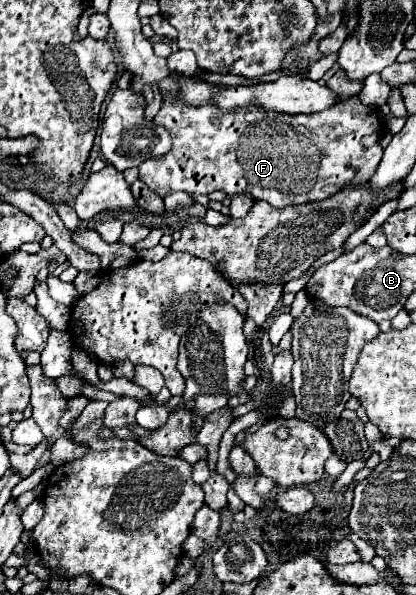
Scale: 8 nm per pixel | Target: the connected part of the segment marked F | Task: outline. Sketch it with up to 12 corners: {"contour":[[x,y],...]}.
{"contour":[[163,80],[161,198],[247,192],[275,208],[367,182],[383,122],[347,108],[221,112]]}

